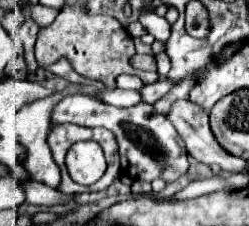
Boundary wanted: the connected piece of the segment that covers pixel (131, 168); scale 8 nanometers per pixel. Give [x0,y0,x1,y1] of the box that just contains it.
[51,95,187,183]

